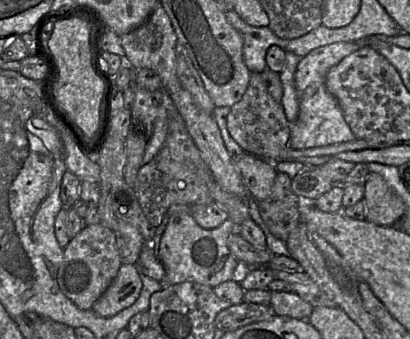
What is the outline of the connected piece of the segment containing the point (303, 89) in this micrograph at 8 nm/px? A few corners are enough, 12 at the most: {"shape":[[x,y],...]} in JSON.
{"shape":[[336,42],[300,59],[299,113],[288,146],[356,140],[326,87],[332,67],[361,46]]}

